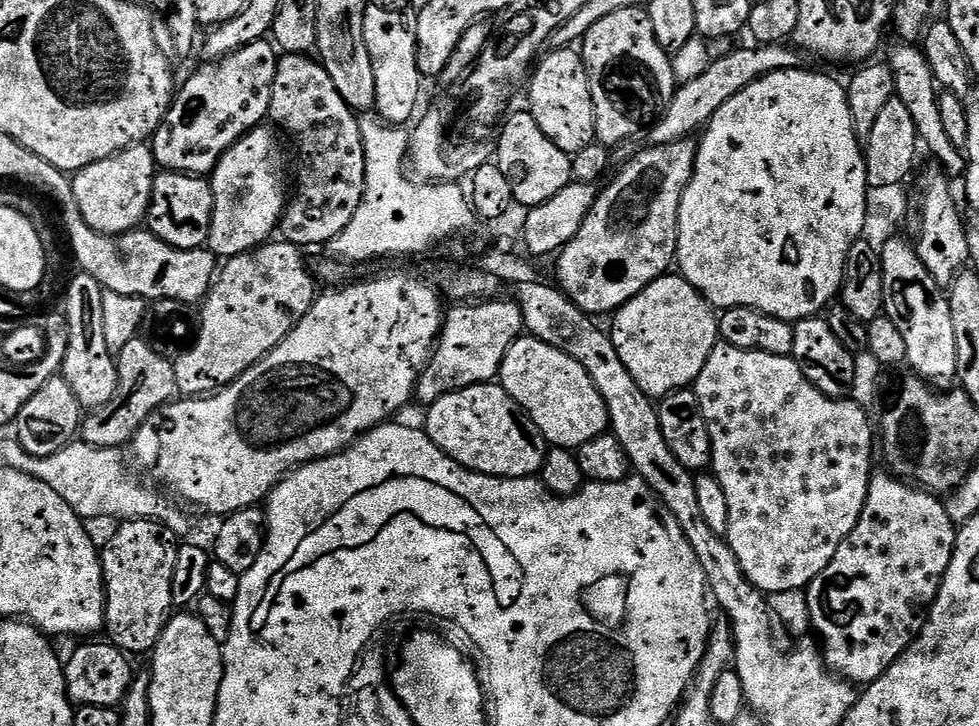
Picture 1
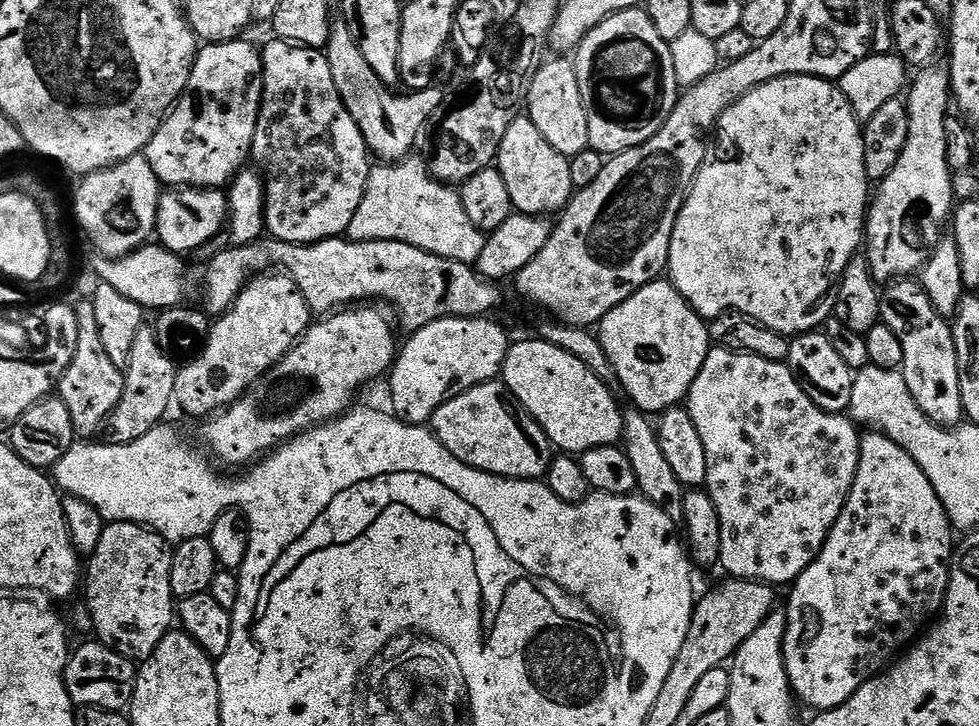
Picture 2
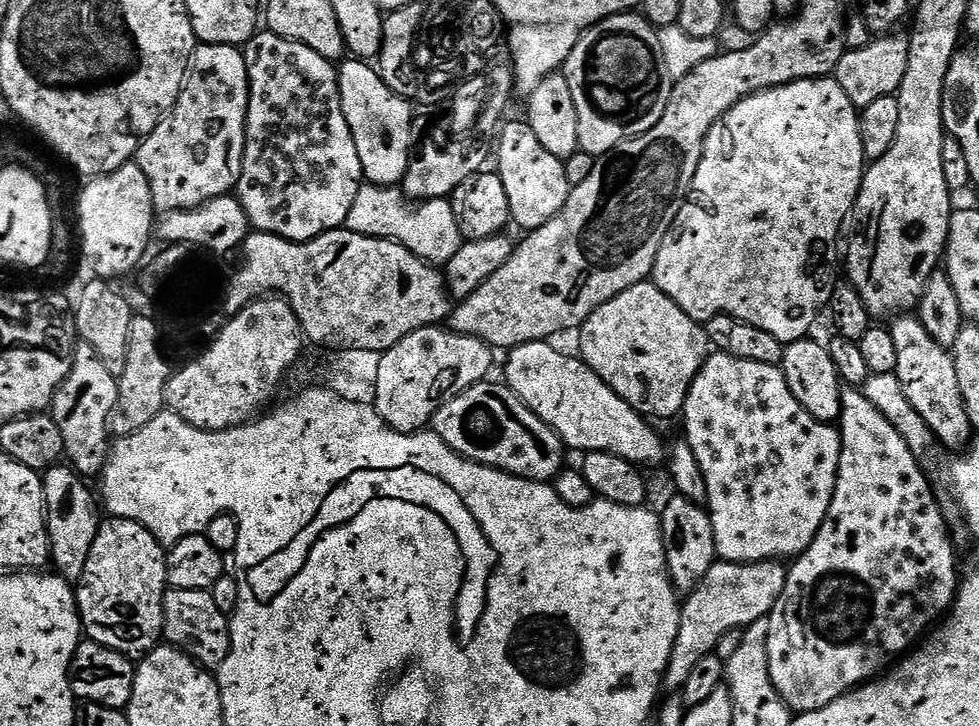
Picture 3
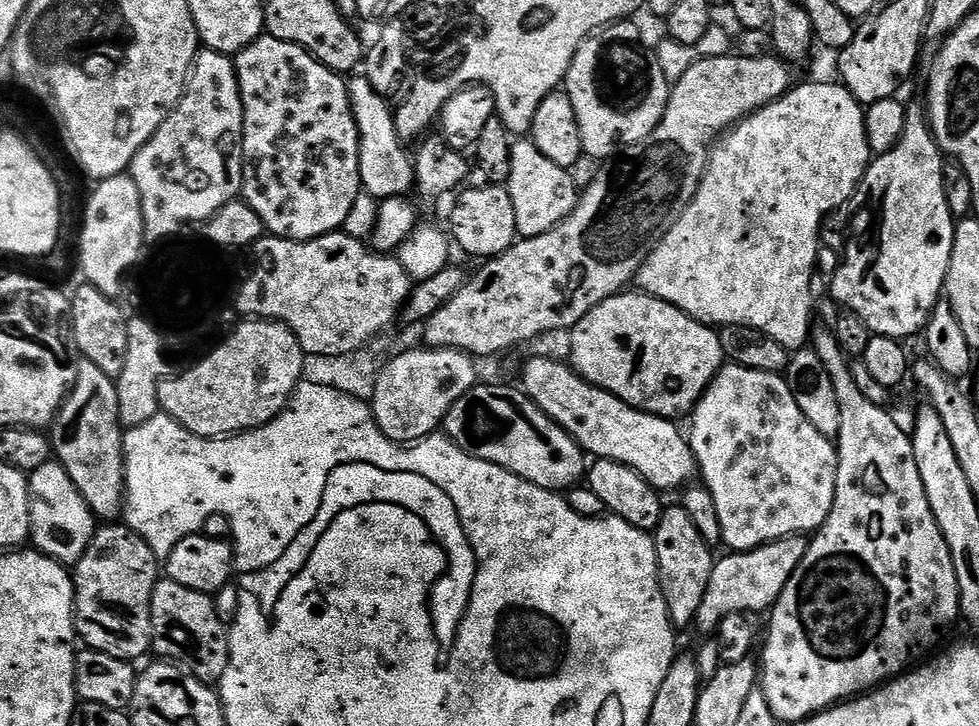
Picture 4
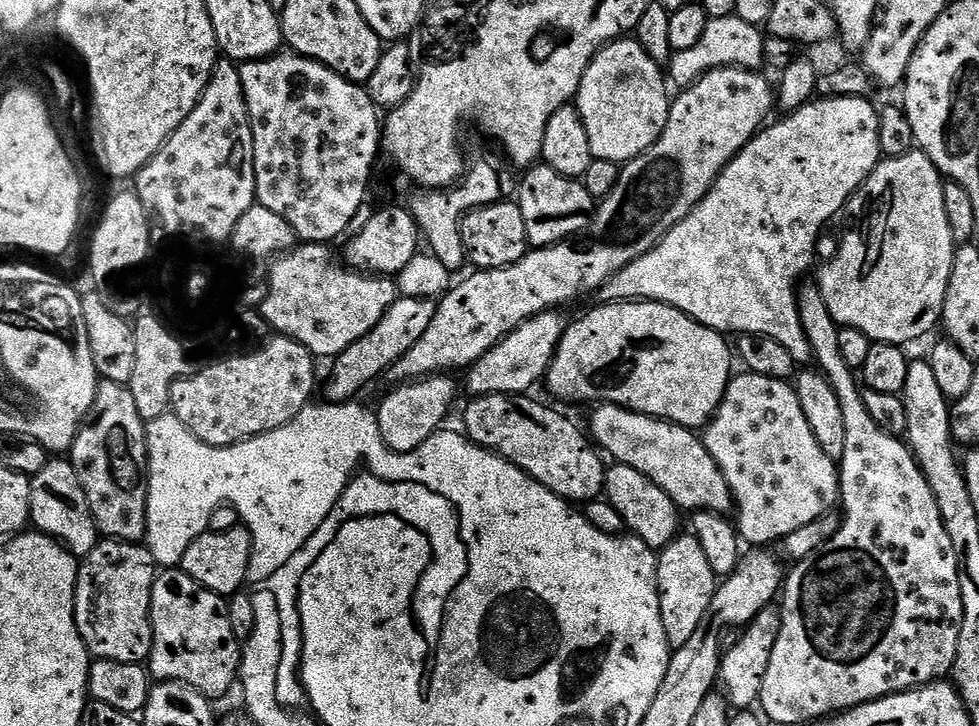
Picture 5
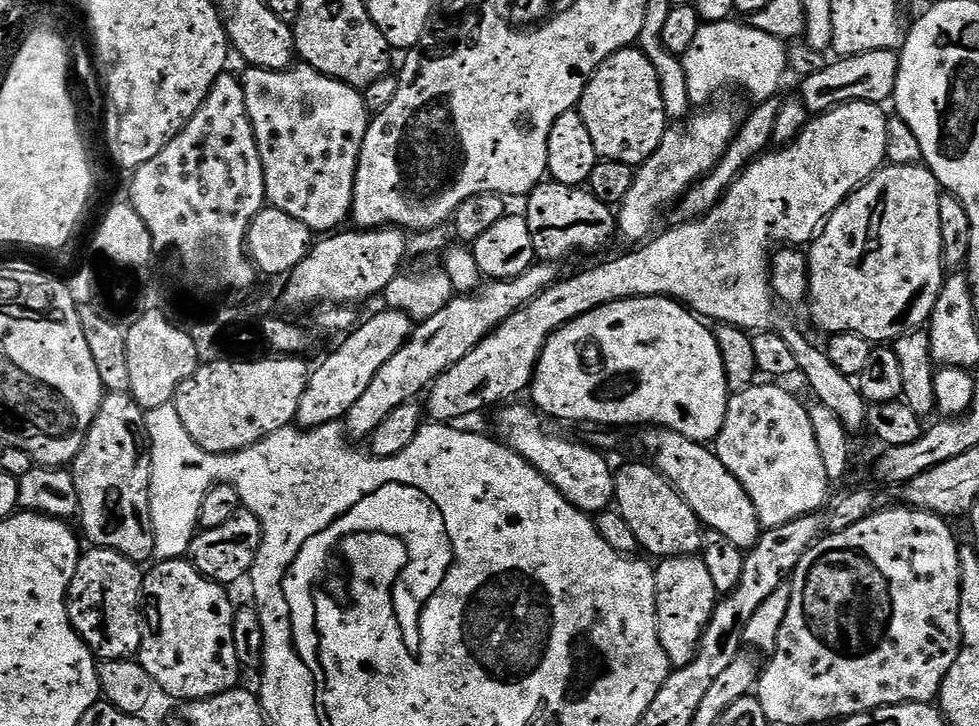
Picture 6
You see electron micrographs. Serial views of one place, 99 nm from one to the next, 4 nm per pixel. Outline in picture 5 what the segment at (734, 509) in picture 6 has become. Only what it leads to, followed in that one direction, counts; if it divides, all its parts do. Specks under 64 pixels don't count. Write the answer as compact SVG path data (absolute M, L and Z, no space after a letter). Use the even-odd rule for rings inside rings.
M601 404L591 410L591 439L605 453L608 451L615 463L634 466L634 470L638 470L638 474L646 474L654 486L666 490L677 508L721 514L733 511L730 486L718 462L714 462L703 439L693 429L658 420L655 416L643 416L641 412L630 412L616 404Z

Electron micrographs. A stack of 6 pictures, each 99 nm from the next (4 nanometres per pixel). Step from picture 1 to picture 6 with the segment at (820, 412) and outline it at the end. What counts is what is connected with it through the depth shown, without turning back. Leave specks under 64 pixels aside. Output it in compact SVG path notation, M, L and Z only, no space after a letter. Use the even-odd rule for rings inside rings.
M756 382L741 393L731 393L726 422L714 442L716 457L742 482L758 512L761 529L786 526L796 518L819 513L829 503L830 481L814 439L810 414L776 382Z

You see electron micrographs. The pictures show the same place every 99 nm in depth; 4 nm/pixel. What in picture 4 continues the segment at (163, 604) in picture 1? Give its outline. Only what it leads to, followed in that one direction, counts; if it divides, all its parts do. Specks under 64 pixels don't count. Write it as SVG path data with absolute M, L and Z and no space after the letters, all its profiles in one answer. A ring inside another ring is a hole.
M120 522L97 527L85 556L74 565L76 630L89 649L136 662L152 646L152 595L158 583L154 550Z

